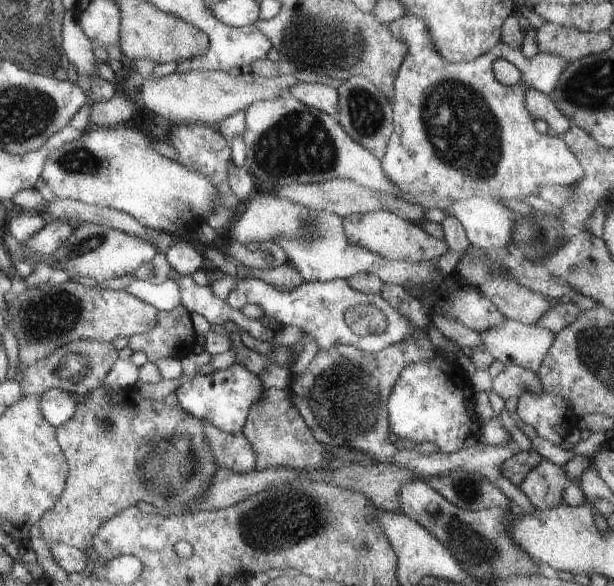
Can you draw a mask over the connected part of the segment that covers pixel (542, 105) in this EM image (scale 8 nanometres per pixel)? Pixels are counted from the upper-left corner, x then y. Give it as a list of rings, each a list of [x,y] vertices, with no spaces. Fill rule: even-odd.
[[[533,86],[525,88],[525,108],[533,120],[543,120],[555,132],[555,136],[563,136],[571,128],[569,118],[563,116],[555,108],[551,98],[547,94],[535,90]]]

